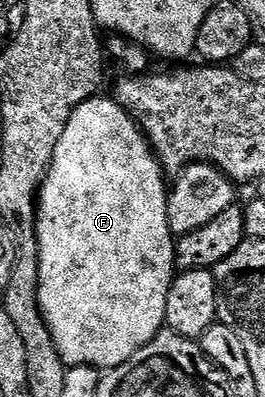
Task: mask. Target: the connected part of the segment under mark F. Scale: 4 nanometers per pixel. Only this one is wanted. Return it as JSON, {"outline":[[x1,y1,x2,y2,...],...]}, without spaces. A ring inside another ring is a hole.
{"outline":[[95,94,85,100,72,114,68,126,64,126,64,134,60,134,60,142,56,142,54,157,42,186,38,190,38,249,40,250,40,278,38,279,38,301,44,322,52,334,52,342,56,342,56,350,60,358,68,366,92,366,99,370,109,370,128,362,136,350,148,346,163,331,166,323,166,307,168,306,168,290,176,275,174,246,176,237,170,233,168,226,168,180,164,169,158,162,146,135,142,133,137,122,112,98,105,100,102,94]]}

